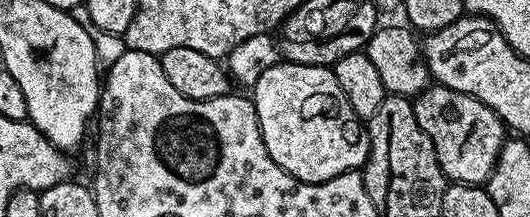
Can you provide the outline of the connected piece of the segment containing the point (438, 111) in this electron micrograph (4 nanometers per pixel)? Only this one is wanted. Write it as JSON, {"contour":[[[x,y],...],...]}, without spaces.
{"contour":[[[437,83],[425,88],[412,100],[412,109],[414,118],[418,118],[418,126],[422,126],[432,139],[445,177],[458,184],[487,185],[506,139],[506,125],[500,121],[498,114],[494,114],[490,106],[478,102],[478,98]]]}

